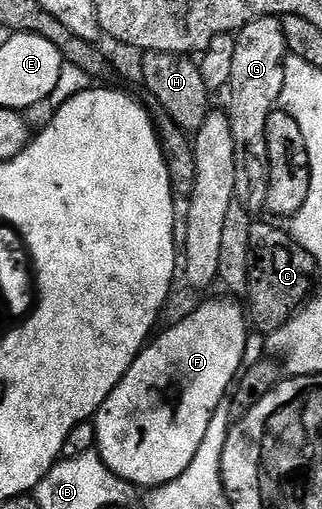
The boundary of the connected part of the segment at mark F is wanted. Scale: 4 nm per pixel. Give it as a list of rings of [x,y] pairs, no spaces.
[[[205,301],[170,329],[163,329],[146,344],[135,363],[131,363],[127,375],[123,375],[115,391],[107,395],[95,418],[95,452],[119,479],[145,491],[171,483],[171,479],[179,479],[179,475],[187,471],[211,424],[213,413],[230,392],[229,384],[238,380],[246,364],[245,348],[251,334],[246,310],[233,301]]]

